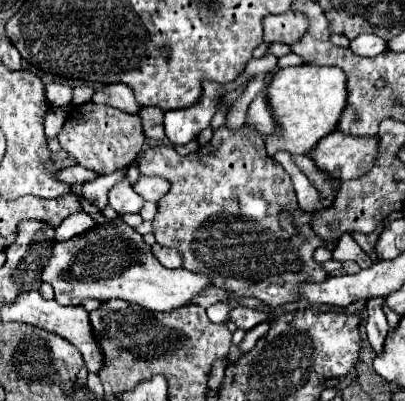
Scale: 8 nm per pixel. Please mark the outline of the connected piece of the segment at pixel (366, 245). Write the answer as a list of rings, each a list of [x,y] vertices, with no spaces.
[[[380,223],[371,235],[365,235],[365,233],[351,233],[353,239],[359,243],[359,247],[361,247],[373,261],[375,261],[375,257],[373,257],[373,251],[371,251],[371,249],[373,249],[373,243],[377,241],[377,237],[381,234],[385,225],[386,223]]]

